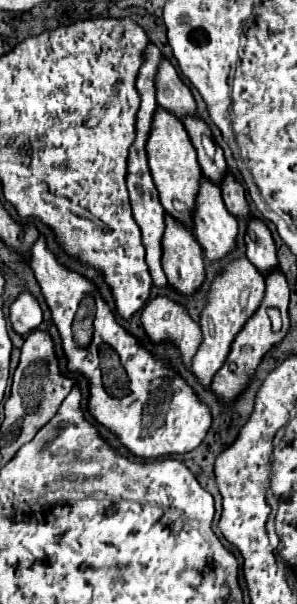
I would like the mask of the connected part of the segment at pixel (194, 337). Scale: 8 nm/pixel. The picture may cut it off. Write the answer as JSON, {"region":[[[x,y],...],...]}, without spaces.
{"region":[[[157,296],[143,308],[141,322],[153,342],[173,342],[181,350],[185,364],[191,364],[191,358],[201,344],[201,328],[191,320],[185,304],[175,302],[169,296]]]}

